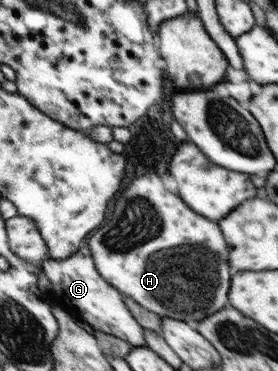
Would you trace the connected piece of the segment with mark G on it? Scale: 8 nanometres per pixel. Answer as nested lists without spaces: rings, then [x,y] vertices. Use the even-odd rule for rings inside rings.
[[[83,242],[79,250],[66,259],[47,257],[40,268],[52,284],[49,299],[66,309],[76,320],[88,323],[94,330],[120,337],[132,347],[144,347],[147,344],[145,329],[133,318],[128,306],[124,305],[124,296],[116,291],[115,287],[112,287],[95,268],[87,244]]]

